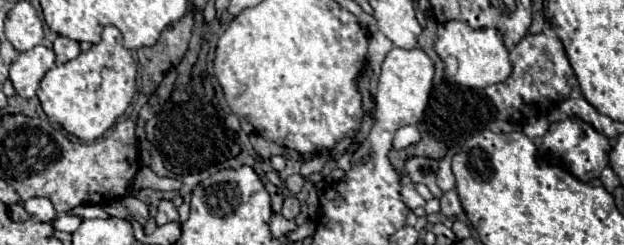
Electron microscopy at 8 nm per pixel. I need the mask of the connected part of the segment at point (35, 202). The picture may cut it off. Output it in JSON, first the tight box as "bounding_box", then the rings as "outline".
{"bounding_box":[23,197,55,223],"outline":[[[31,197],[29,201],[23,203],[23,207],[29,213],[31,221],[47,223],[47,221],[51,221],[55,217],[55,209],[53,209],[51,201],[45,199],[45,197]]]}

